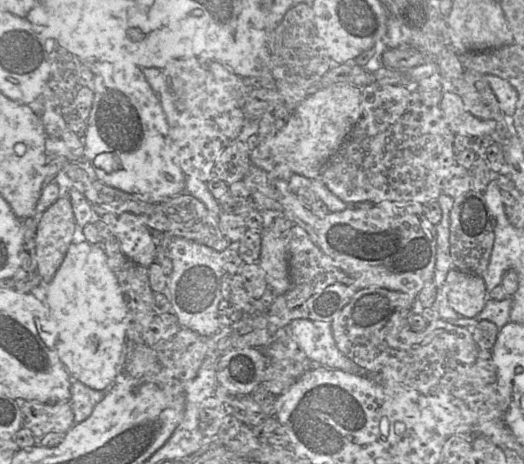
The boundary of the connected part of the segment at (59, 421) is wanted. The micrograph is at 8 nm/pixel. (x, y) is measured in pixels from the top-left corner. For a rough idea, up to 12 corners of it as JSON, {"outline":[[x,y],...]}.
{"outline":[[25,401],[22,427],[36,439],[75,424],[69,401]]}

